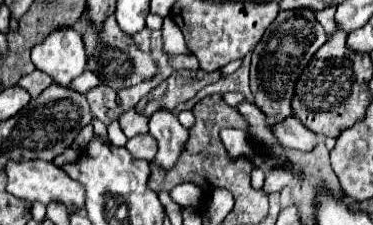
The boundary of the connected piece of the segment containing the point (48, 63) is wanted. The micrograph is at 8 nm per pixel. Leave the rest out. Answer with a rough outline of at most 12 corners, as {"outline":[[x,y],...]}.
{"outline":[[75,28],[49,34],[33,48],[37,70],[71,86],[85,68]]}

